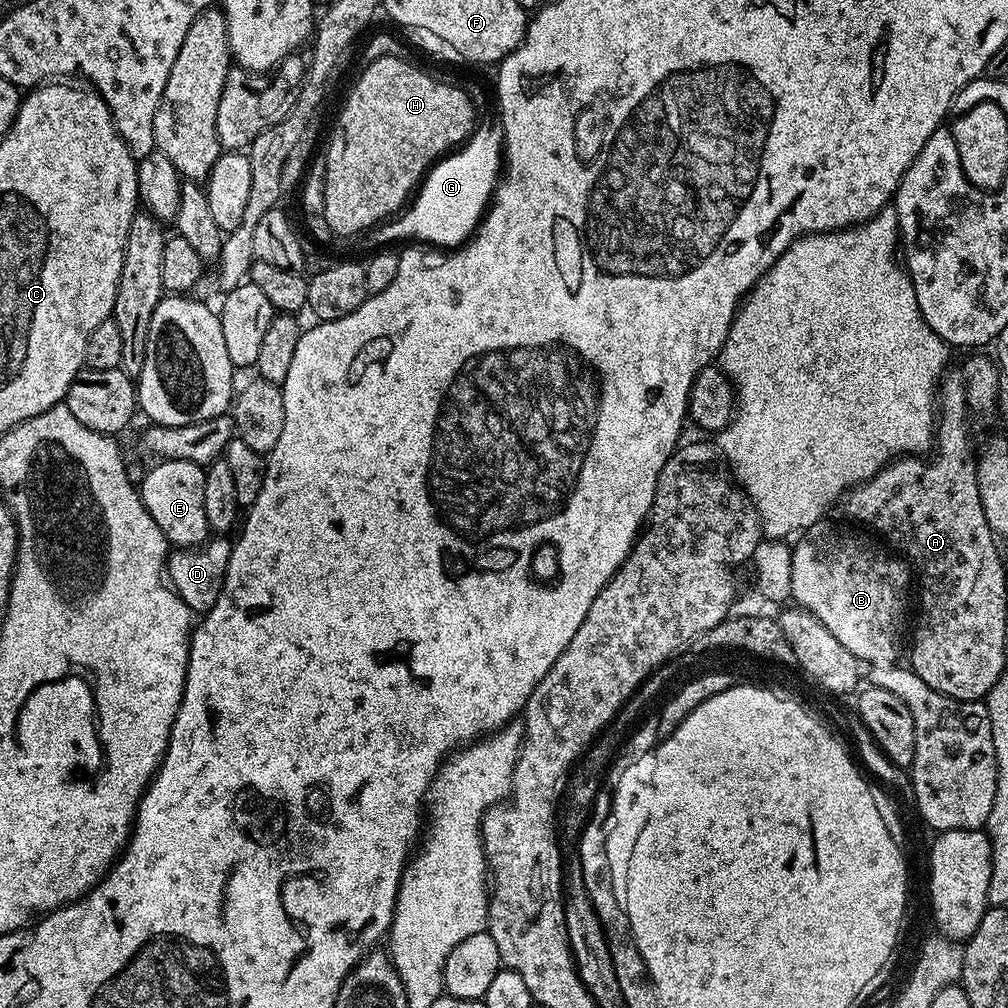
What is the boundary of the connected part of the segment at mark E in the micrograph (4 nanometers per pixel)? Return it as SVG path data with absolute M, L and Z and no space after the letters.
M161 460L153 465L145 474L144 481L138 484L142 502L146 510L150 510L150 518L158 522L158 530L162 530L173 549L200 547L210 536L204 508L204 468L194 462L181 460Z

